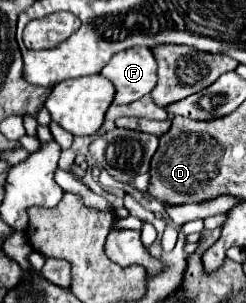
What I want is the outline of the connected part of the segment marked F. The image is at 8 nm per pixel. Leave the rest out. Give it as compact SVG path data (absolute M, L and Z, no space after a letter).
M147 47L119 51L101 71L115 87L115 105L127 105L147 95L157 83L157 63Z

